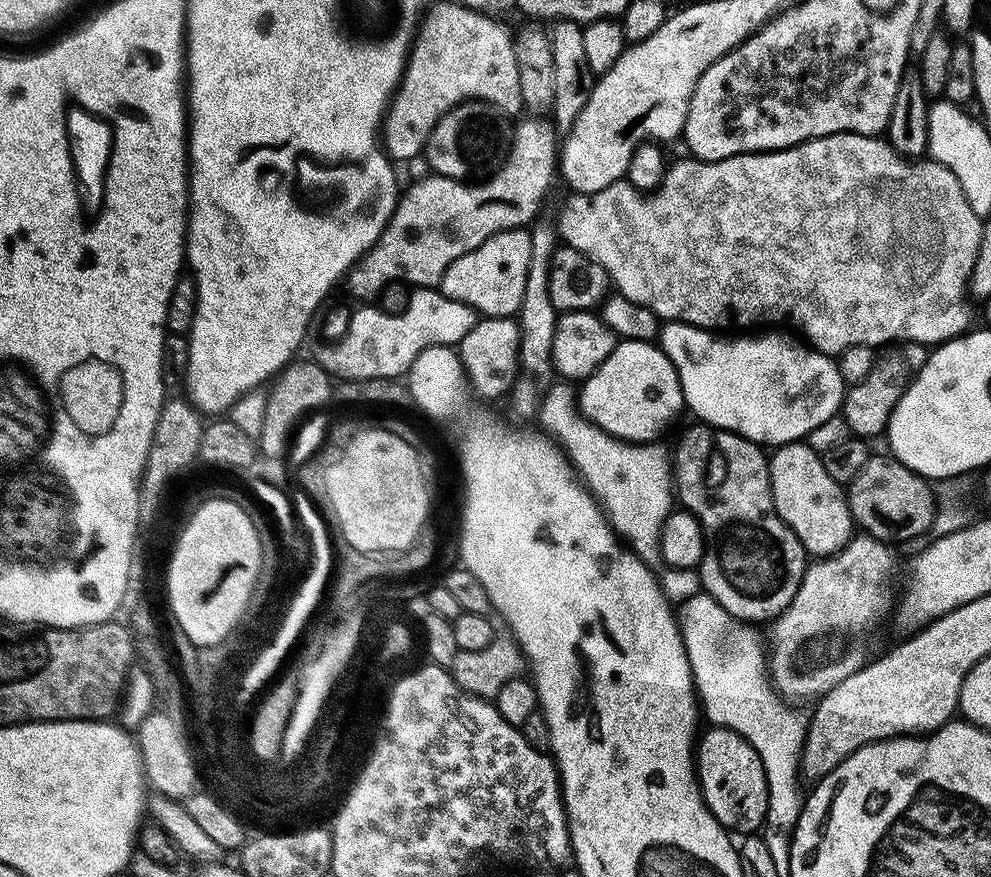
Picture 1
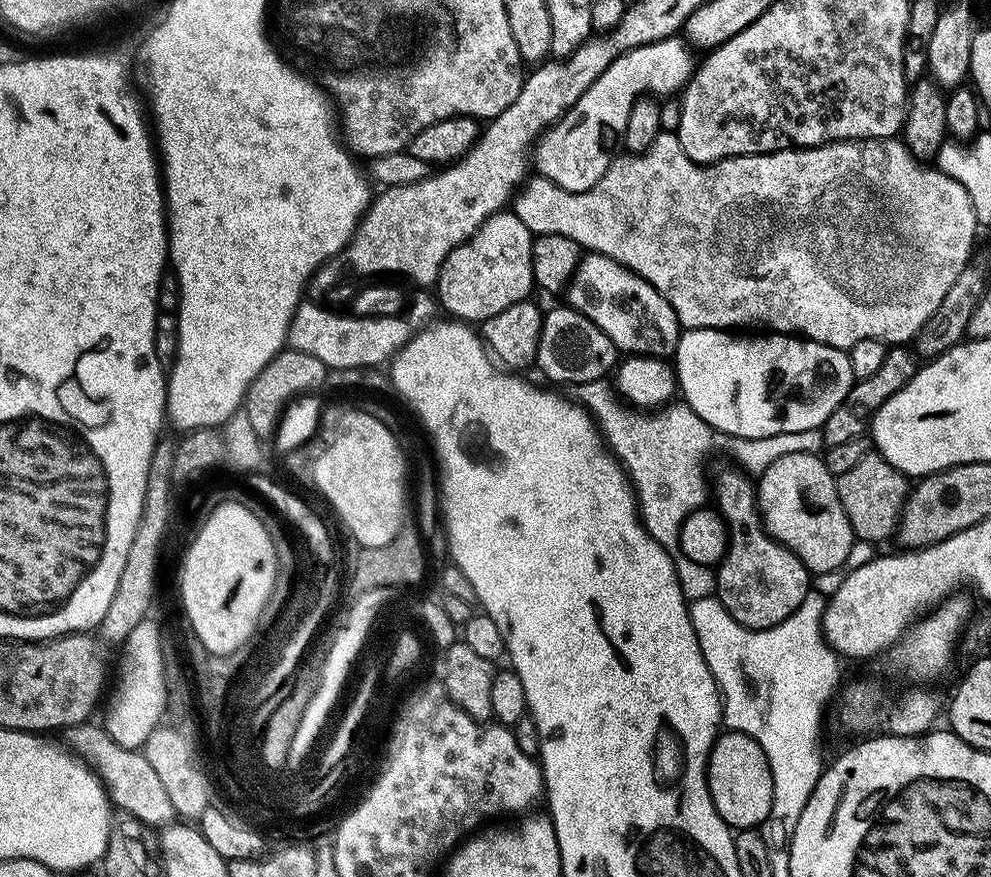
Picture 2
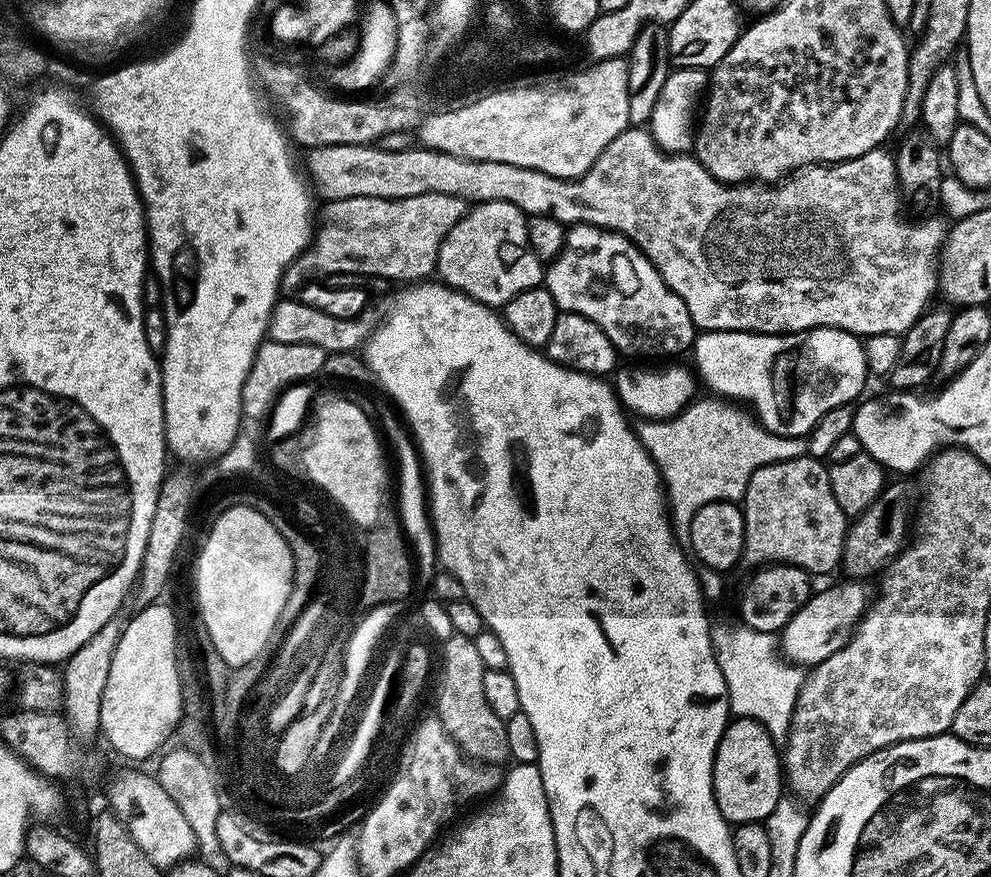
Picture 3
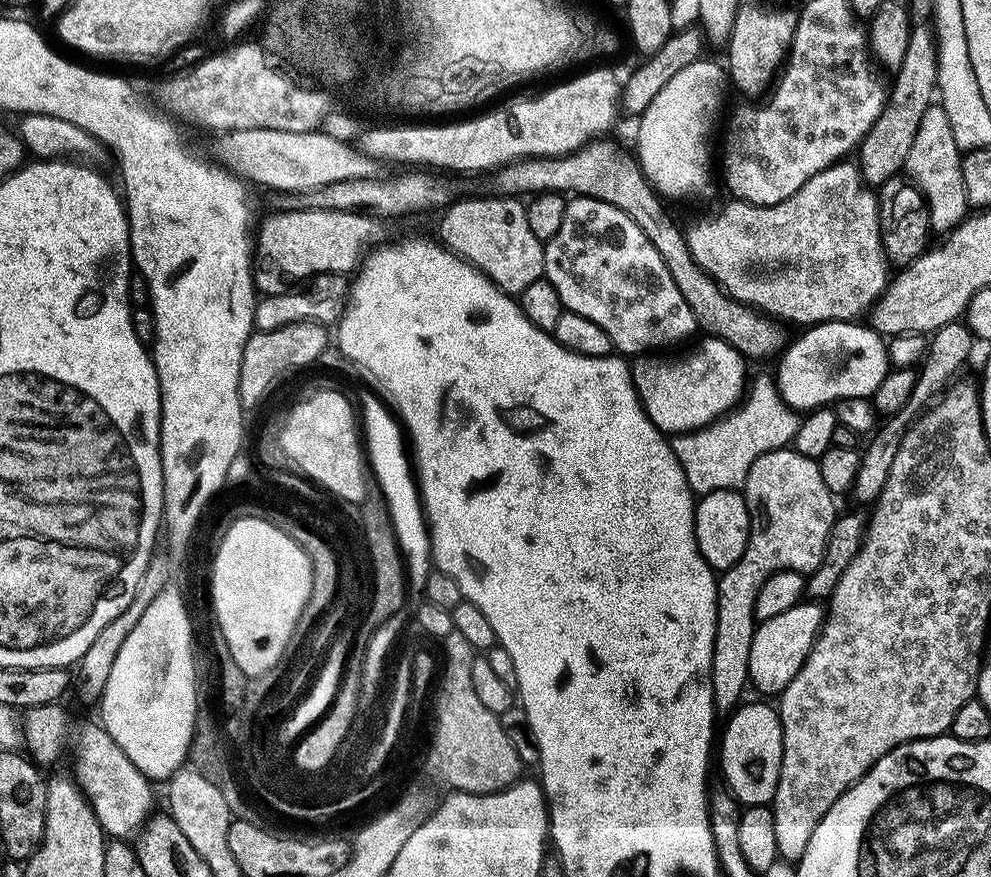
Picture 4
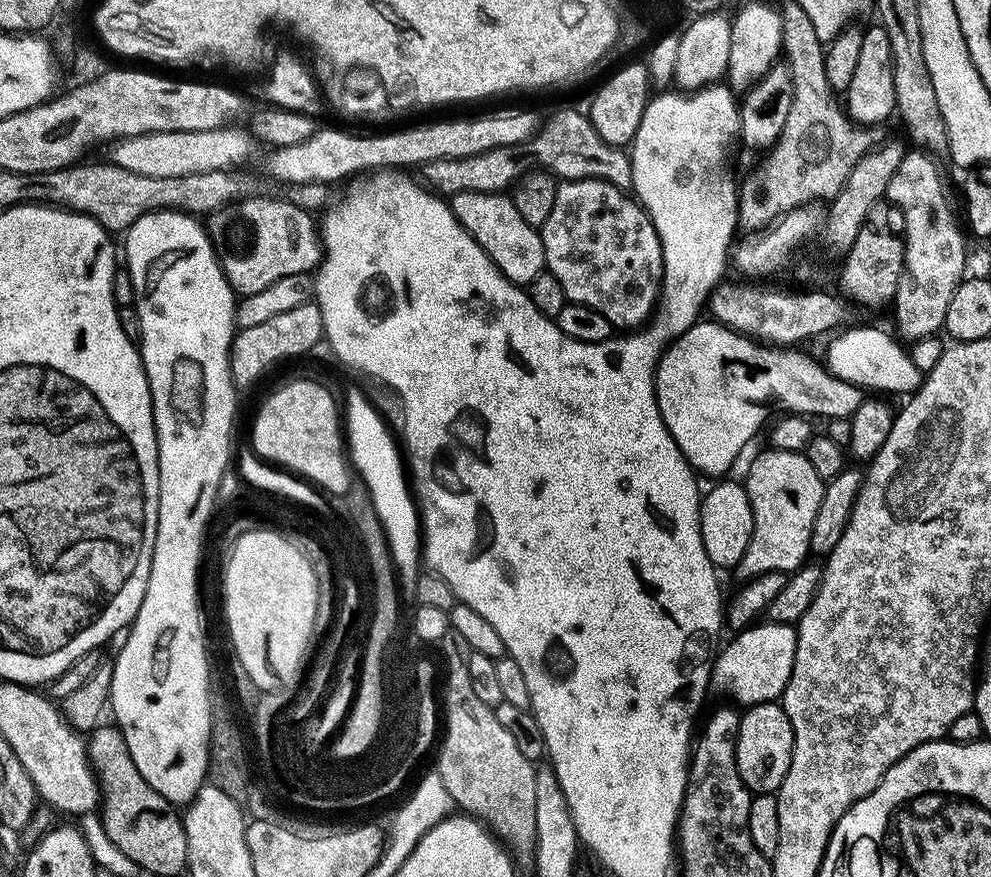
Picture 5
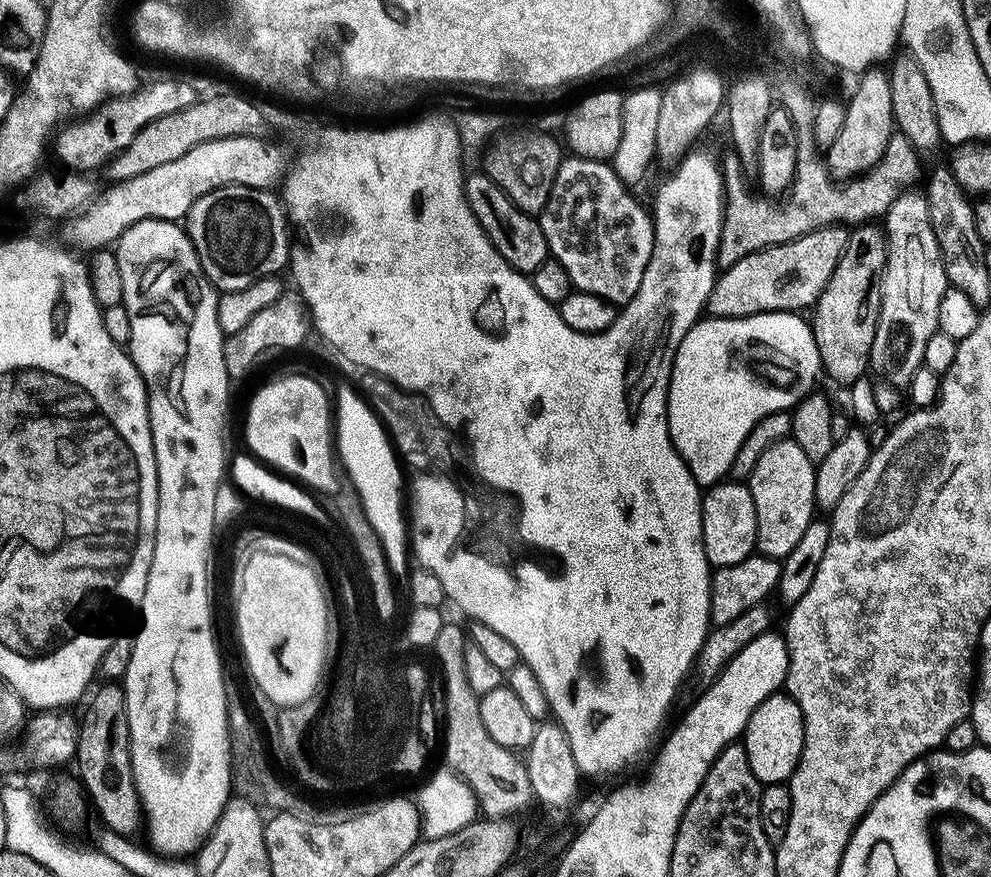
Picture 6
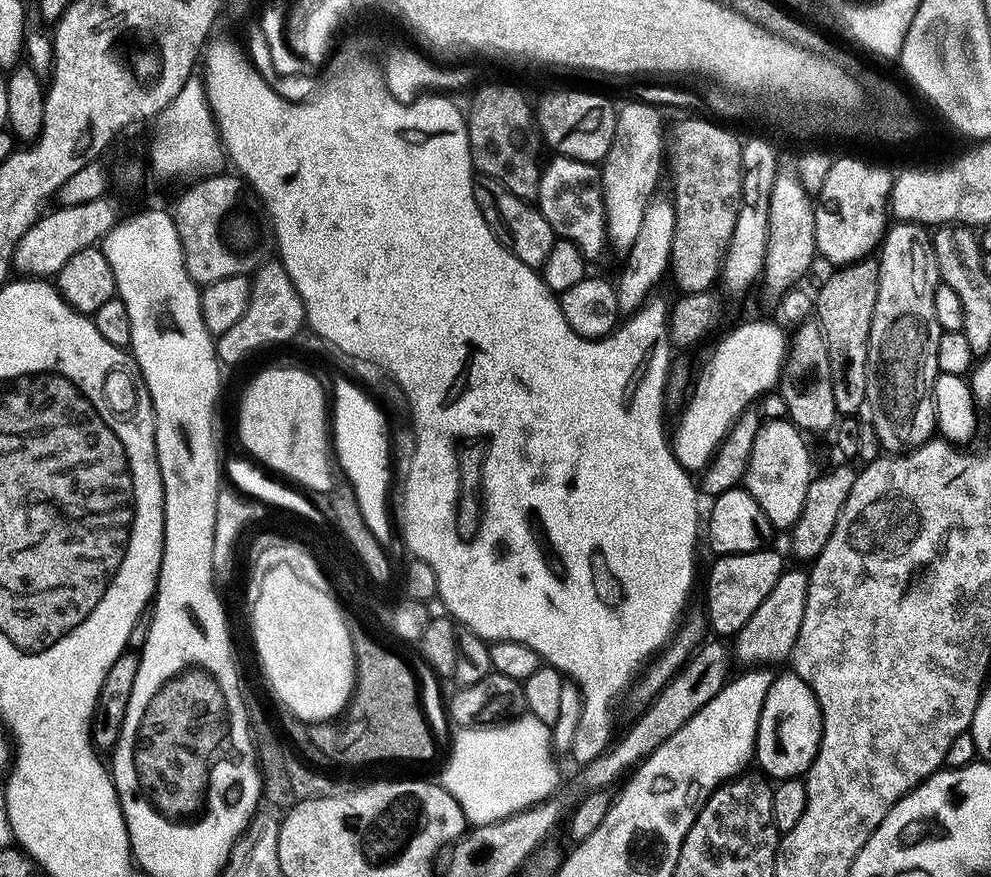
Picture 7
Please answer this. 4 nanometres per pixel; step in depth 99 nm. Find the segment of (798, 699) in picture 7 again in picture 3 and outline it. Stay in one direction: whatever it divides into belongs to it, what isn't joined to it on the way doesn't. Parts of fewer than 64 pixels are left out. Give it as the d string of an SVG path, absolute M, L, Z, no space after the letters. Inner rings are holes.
M733 719L724 731L722 742L716 751L716 765L712 779L712 791L716 794L718 810L728 820L729 825L764 824L778 810L782 803L780 795L786 792L786 776L782 771L782 752L777 741L756 720Z

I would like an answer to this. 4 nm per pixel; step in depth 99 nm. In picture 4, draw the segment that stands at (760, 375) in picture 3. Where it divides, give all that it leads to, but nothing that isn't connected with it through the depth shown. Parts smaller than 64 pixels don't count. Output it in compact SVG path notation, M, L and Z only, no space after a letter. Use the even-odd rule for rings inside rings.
M860 322L818 324L784 349L778 360L780 373L775 373L774 379L781 399L793 412L811 414L817 408L836 406L846 400L875 397L890 371L888 344L879 332L862 325Z

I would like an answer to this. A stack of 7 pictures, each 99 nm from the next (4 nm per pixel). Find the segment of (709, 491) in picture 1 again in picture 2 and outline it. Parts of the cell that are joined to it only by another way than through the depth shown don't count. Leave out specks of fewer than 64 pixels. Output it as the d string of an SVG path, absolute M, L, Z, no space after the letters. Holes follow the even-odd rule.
M731 466L714 476L714 501L728 523L728 552L716 573L716 596L738 623L747 628L773 628L800 609L808 597L808 568L764 528L756 507L753 481L739 467Z

